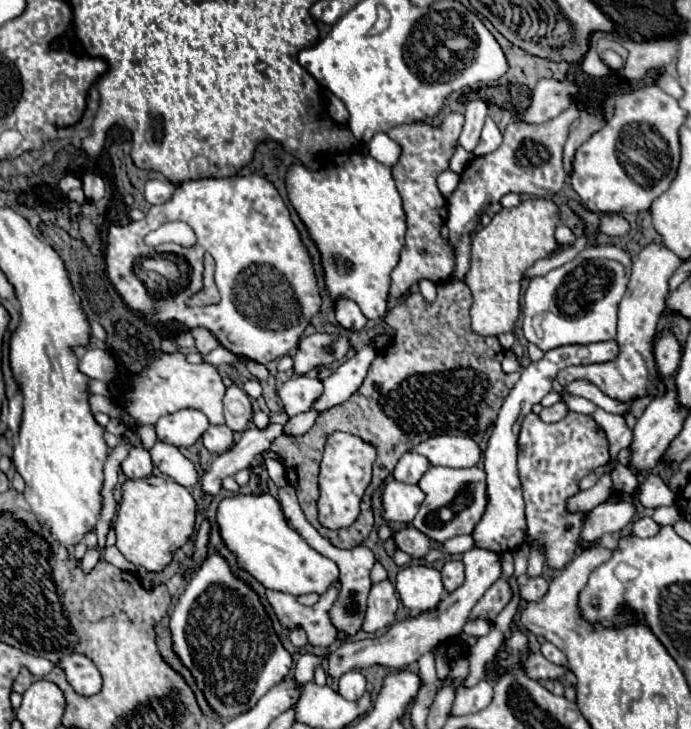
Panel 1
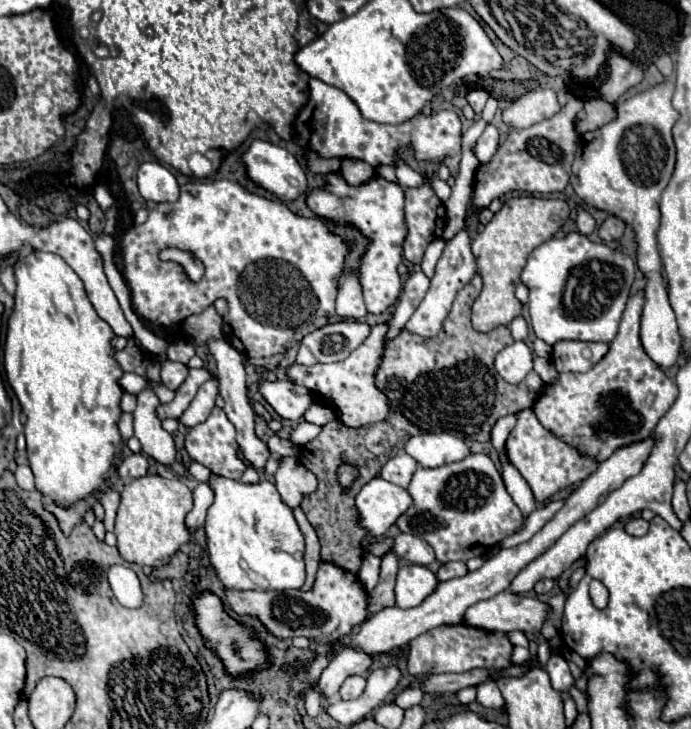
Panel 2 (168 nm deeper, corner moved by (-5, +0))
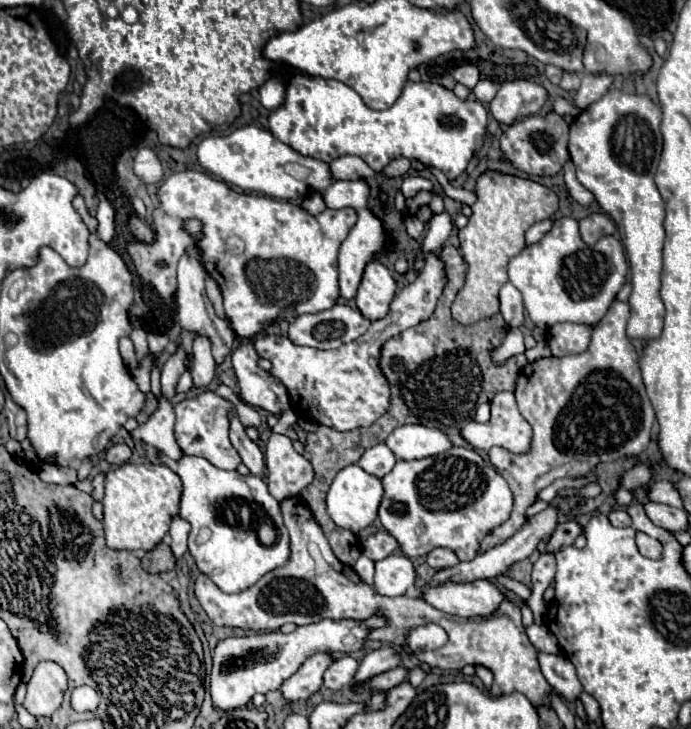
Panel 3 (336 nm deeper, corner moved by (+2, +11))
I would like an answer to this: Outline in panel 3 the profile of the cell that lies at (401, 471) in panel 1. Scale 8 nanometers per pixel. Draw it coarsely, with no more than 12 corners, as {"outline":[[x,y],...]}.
{"outline":[[385,443],[365,449],[357,465],[375,477],[397,459]]}

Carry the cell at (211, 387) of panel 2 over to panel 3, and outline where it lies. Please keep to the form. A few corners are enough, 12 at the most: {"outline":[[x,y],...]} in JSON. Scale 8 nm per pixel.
{"outline":[[195,335],[189,371],[195,387],[215,375],[211,341]]}

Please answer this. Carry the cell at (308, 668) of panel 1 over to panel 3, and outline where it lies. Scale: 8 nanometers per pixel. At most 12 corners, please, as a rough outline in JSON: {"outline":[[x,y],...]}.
{"outline":[[385,531],[371,535],[361,553],[371,561],[397,551],[397,541]]}

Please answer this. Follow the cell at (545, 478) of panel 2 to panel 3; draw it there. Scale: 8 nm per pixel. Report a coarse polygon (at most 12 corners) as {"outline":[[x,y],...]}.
{"outline":[[515,395],[491,399],[491,419],[471,421],[461,437],[473,449],[499,445],[525,453],[533,431]]}

